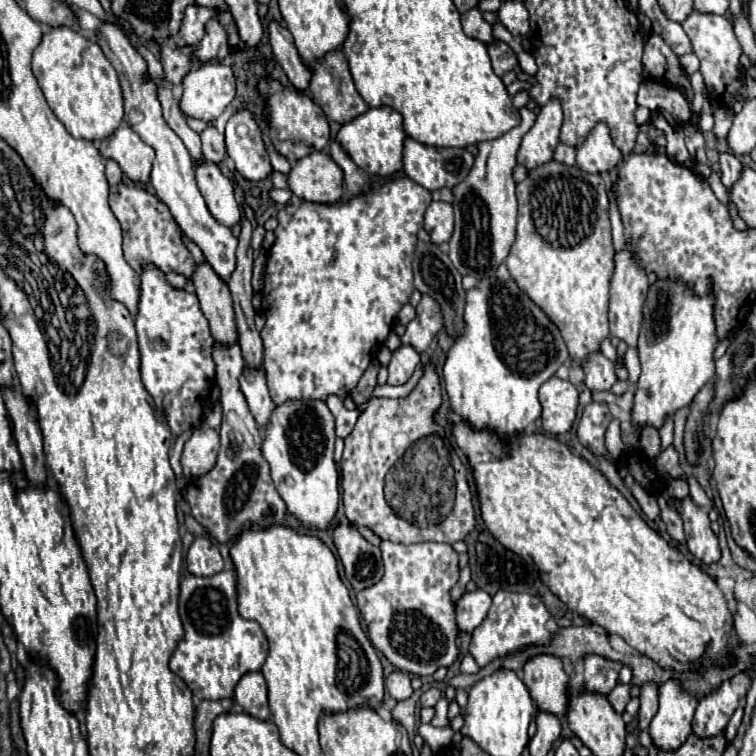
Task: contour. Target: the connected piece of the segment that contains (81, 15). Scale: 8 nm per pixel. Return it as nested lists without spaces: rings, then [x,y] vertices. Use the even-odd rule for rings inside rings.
[[[76,9],[76,17],[78,17],[78,27],[82,29],[82,31],[96,31],[98,29],[98,25],[100,25],[100,19],[98,17],[94,17],[92,13],[88,13],[88,11],[82,11],[82,9]]]

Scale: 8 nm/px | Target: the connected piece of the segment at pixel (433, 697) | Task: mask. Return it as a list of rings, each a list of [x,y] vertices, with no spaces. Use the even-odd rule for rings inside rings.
[[[430,687],[430,689],[426,689],[426,691],[422,693],[420,705],[422,705],[422,707],[434,707],[434,705],[438,703],[440,695],[442,695],[442,691],[440,691],[438,687]]]

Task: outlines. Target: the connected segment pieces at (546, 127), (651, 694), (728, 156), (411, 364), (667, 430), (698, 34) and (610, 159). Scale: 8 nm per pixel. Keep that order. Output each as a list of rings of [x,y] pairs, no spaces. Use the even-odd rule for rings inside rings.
[[[552,97],[546,105],[540,107],[536,123],[522,137],[518,151],[518,163],[526,169],[534,169],[552,159],[552,149],[558,145],[558,135],[562,127],[562,105],[558,97]]]
[[[650,681],[650,683],[644,683],[642,691],[640,691],[640,711],[638,711],[640,723],[638,723],[638,727],[644,729],[644,731],[648,729],[650,721],[656,715],[656,709],[658,709],[658,689],[656,687],[658,685]]]
[[[720,153],[718,157],[720,157],[720,169],[722,169],[722,183],[728,189],[732,189],[732,181],[736,181],[736,177],[740,177],[742,163],[732,153]]]
[[[400,345],[392,353],[392,361],[388,365],[388,371],[390,371],[388,383],[390,385],[406,383],[414,373],[414,369],[418,367],[418,363],[420,363],[420,353],[412,345]]]
[[[666,417],[664,425],[660,427],[660,439],[662,439],[662,449],[672,445],[672,419]]]
[[[692,11],[684,21],[682,21],[684,31],[688,33],[690,41],[692,41],[692,49],[696,53],[696,57],[700,59],[700,71],[704,75],[704,83],[710,87],[710,103],[714,107],[732,107],[732,99],[738,93],[738,89],[742,87],[742,73],[738,67],[738,59],[742,55],[740,43],[734,35],[732,23],[722,17],[722,15],[714,15],[714,13],[700,13],[700,11]]]
[[[604,123],[594,125],[586,139],[576,147],[576,165],[588,173],[608,173],[620,157],[622,153]]]

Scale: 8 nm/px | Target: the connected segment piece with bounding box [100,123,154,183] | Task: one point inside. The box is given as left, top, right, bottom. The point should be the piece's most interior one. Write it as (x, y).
(135, 158)

